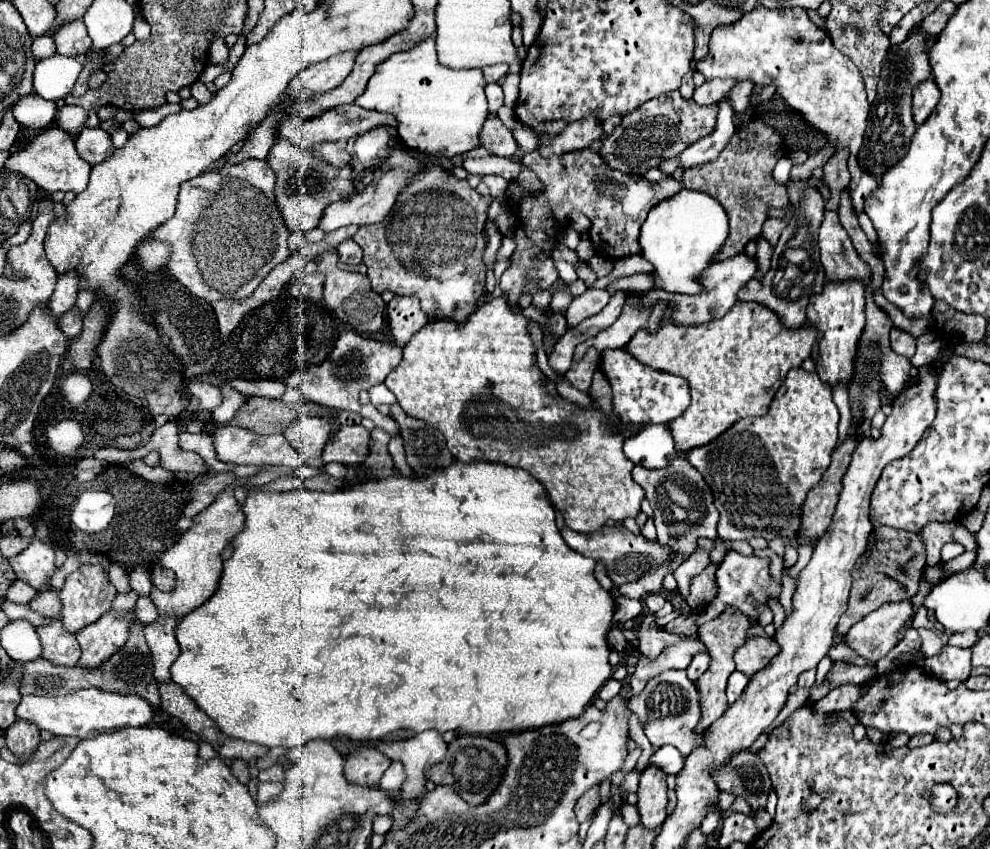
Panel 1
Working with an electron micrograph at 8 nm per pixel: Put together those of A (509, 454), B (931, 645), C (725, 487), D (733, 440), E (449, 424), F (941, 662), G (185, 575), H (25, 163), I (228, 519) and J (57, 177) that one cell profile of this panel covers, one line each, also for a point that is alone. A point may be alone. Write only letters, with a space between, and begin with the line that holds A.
A E
B
C D
F
G I
H J

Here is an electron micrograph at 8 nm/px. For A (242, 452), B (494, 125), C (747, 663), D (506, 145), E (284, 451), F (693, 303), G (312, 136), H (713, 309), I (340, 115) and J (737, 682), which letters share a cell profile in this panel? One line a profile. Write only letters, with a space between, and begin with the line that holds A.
A E
B D
C
F H
G I
J

